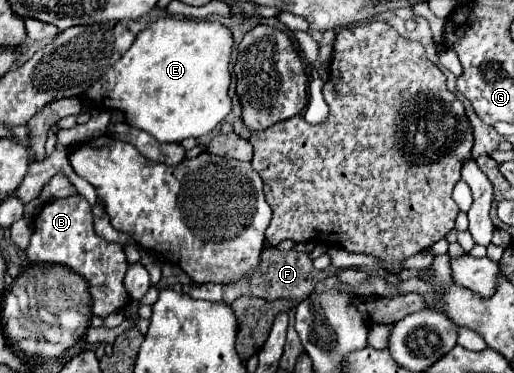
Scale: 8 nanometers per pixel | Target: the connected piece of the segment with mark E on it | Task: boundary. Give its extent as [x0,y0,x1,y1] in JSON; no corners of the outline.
[85,17,231,143]

